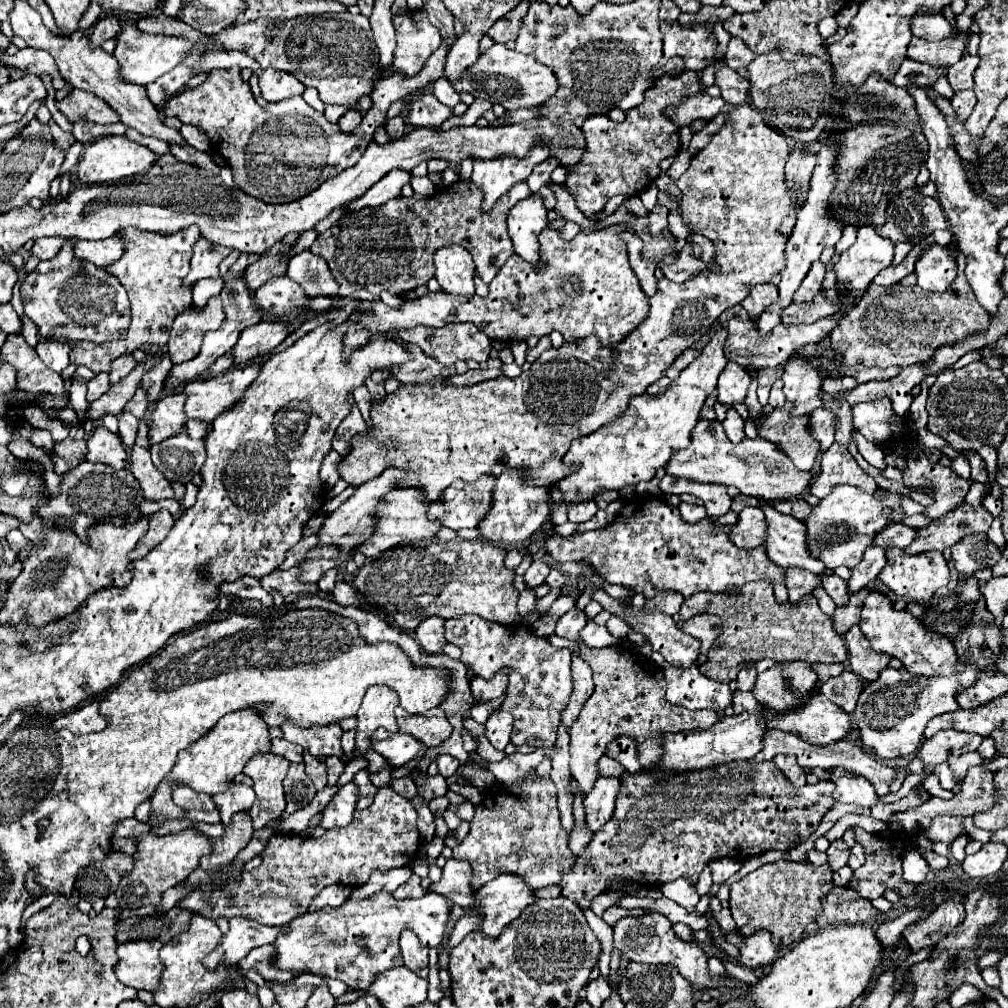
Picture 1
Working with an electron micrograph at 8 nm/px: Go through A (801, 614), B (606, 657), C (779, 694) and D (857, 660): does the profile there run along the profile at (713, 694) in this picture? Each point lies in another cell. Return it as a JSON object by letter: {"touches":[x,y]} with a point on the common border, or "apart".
{"A":{"touches":[709,677]},"B":{"touches":[679,704]},"C":"apart","D":"apart"}

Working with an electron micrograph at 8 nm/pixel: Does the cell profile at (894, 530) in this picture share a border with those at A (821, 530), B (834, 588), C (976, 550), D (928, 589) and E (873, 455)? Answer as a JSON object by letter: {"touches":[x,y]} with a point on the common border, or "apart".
{"A":{"touches":[883,529]},"B":"apart","C":"apart","D":{"touches":[896,546]},"E":"apart"}

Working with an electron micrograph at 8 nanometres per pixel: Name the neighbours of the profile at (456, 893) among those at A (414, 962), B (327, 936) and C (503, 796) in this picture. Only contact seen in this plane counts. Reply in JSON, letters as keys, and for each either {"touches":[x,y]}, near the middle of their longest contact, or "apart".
{"A":"apart","B":{"touches":[438,893]},"C":{"touches":[471,868]}}

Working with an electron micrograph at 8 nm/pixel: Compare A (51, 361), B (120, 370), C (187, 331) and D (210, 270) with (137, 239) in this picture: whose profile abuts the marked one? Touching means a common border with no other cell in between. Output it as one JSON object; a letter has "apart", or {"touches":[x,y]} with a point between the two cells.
{"A":{"touches":[70,353]},"B":{"touches":[116,358]},"C":{"touches":[172,324]},"D":{"touches":[190,265]}}

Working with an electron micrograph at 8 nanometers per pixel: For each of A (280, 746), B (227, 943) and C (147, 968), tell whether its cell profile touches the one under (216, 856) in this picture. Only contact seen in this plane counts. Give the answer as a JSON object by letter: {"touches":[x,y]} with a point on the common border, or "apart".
{"A":"apart","B":"apart","C":"apart"}

